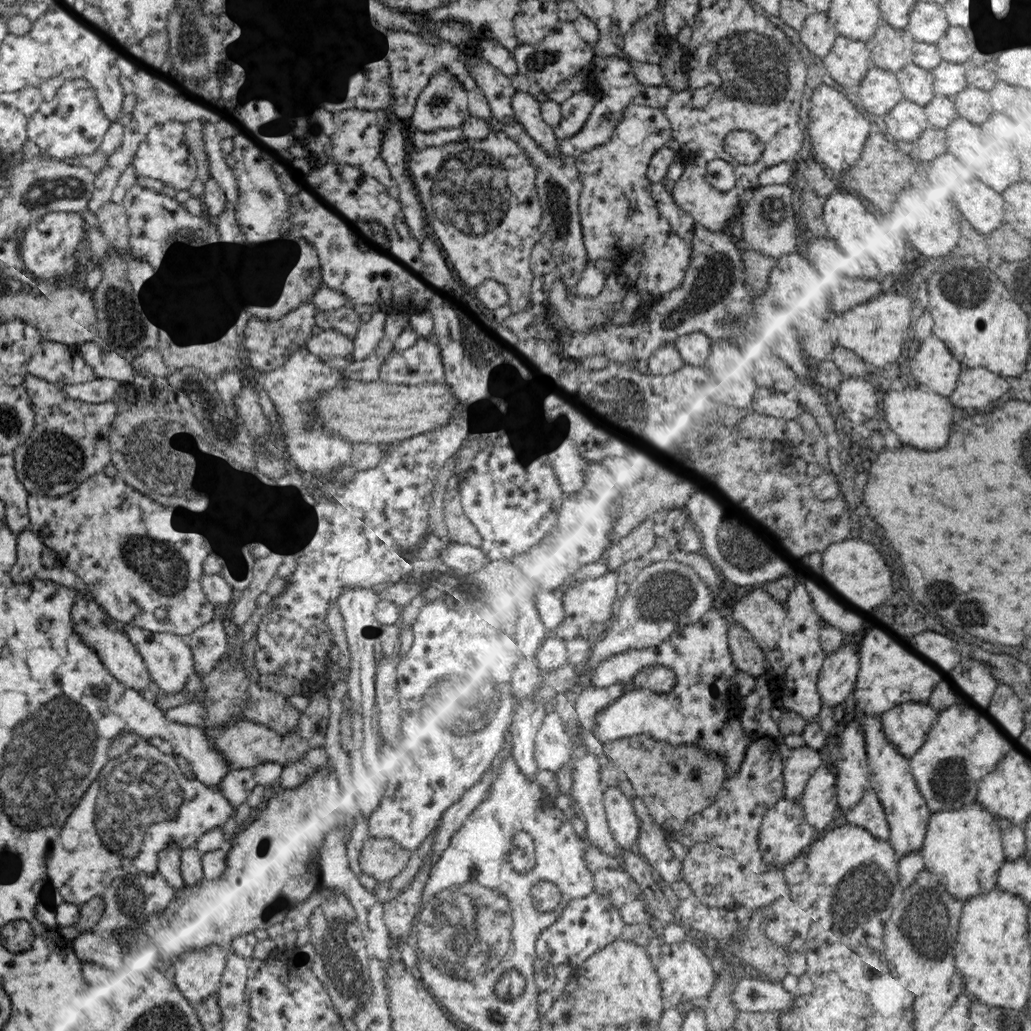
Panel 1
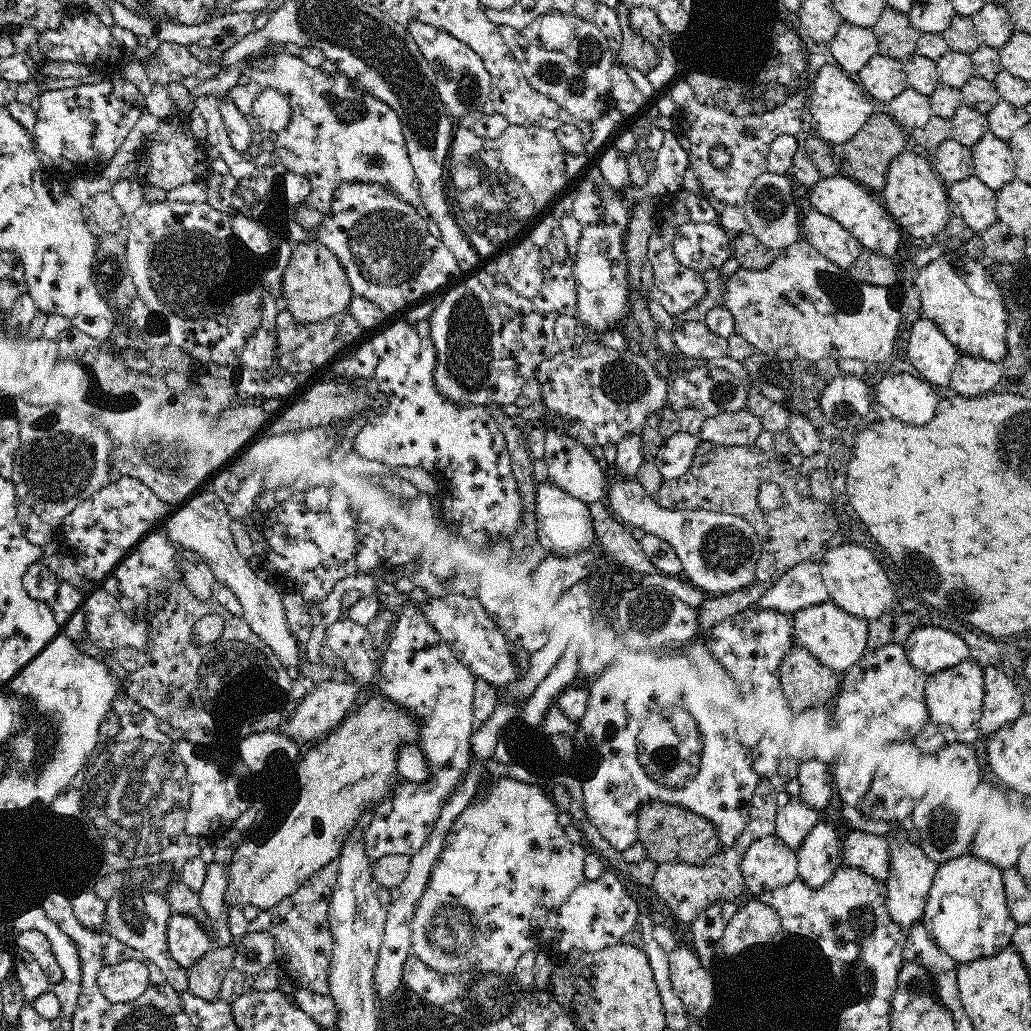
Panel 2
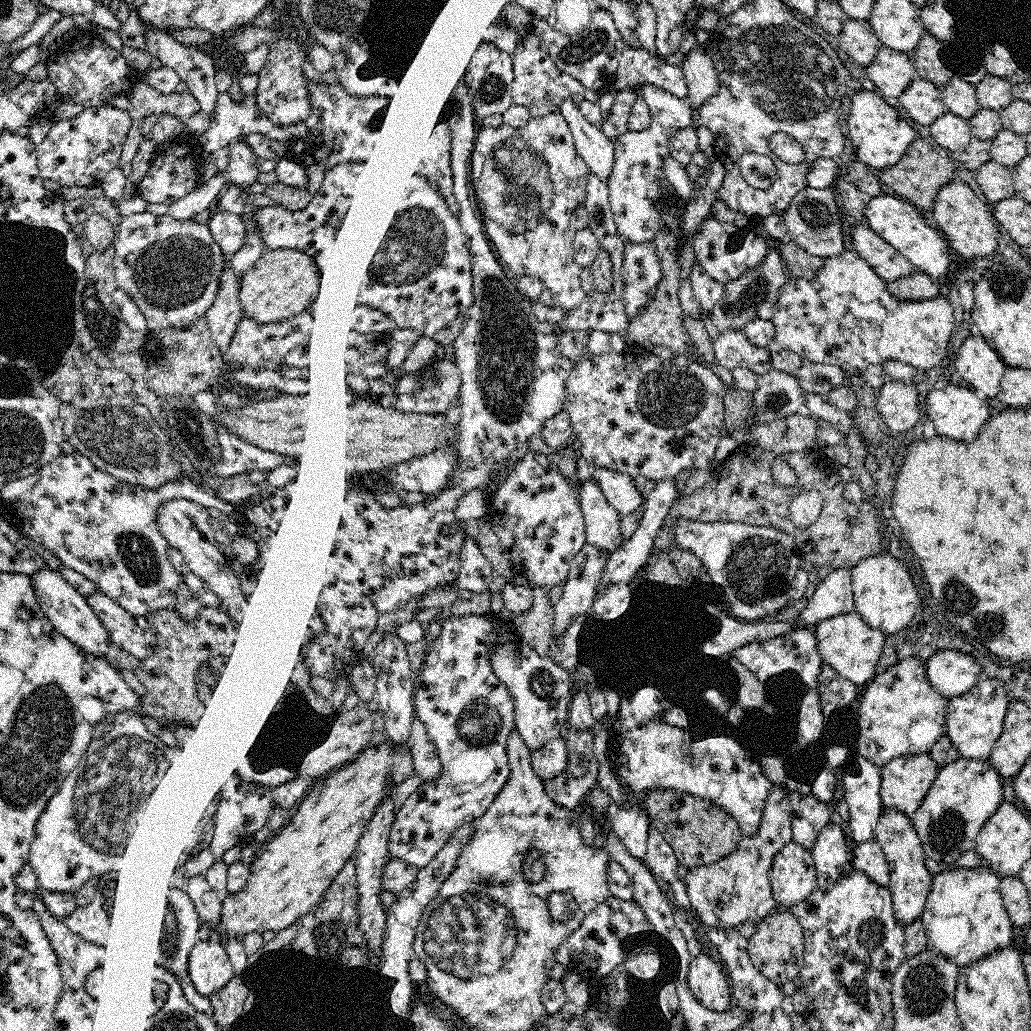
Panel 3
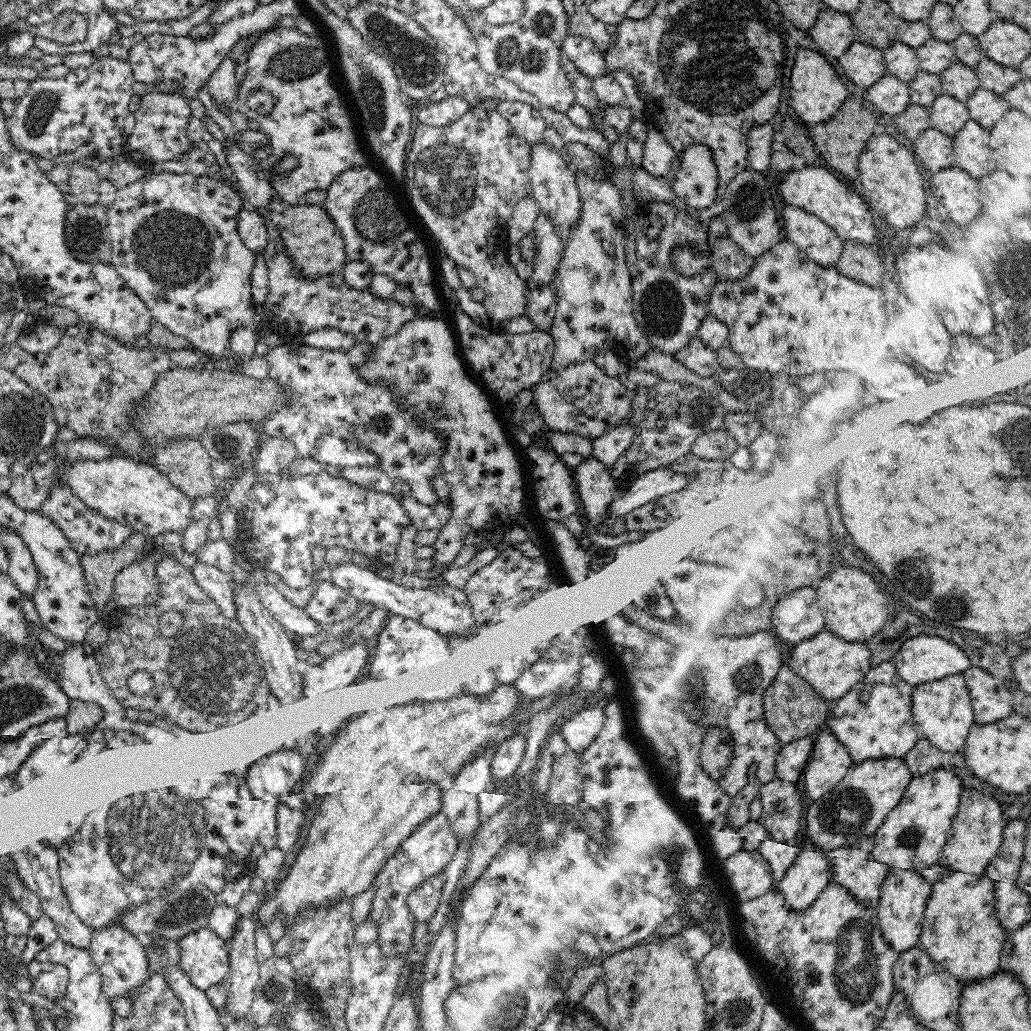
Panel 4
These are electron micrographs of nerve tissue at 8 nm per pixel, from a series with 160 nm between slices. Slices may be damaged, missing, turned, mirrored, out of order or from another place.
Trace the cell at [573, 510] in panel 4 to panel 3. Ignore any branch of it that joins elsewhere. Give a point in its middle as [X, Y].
[622, 493]

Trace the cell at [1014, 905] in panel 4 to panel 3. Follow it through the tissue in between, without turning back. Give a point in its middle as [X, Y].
[1015, 895]

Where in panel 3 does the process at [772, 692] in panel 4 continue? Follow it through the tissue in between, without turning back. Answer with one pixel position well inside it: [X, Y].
[835, 693]

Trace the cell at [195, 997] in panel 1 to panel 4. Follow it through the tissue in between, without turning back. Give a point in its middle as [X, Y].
[204, 957]

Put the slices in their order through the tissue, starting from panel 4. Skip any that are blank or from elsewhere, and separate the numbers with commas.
4, 2, 3, 1

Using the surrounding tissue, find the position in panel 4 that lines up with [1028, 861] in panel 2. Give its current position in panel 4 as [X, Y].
[1001, 861]

